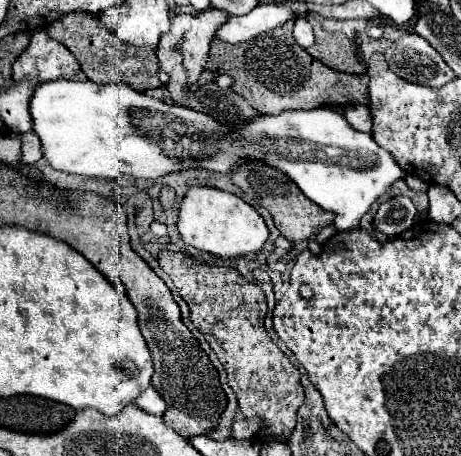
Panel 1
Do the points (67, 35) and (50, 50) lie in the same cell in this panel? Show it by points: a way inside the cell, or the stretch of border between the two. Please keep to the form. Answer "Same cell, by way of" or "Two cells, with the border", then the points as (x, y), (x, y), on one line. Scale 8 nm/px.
Two cells, with the border (46, 29), (47, 34), (53, 40), (63, 44), (77, 58), (78, 65), (80, 65), (80, 74)

